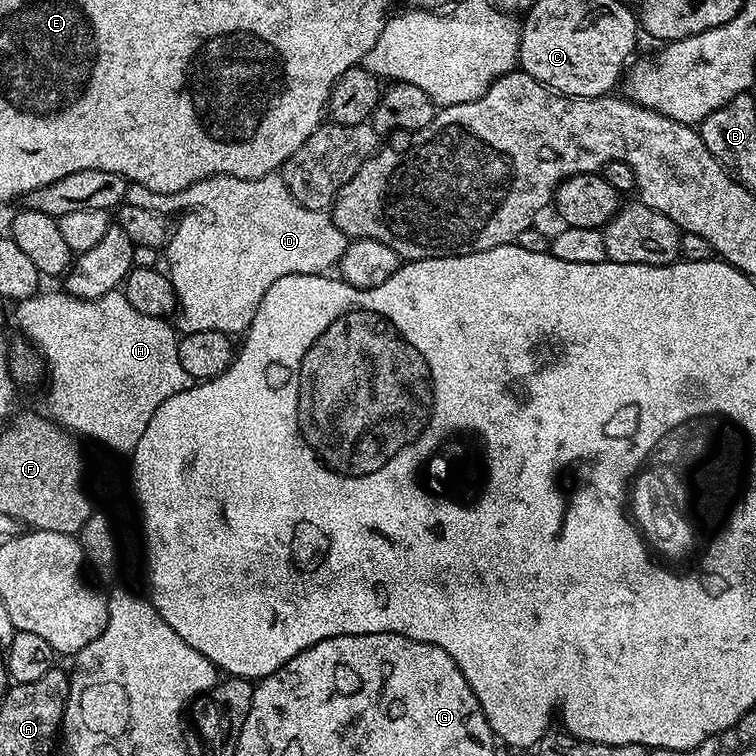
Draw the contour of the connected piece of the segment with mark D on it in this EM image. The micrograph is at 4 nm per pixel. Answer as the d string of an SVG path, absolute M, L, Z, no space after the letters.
M281 173L264 175L258 179L234 178L230 175L212 175L199 180L186 190L174 194L151 192L146 186L129 183L126 202L130 206L149 208L163 216L184 210L204 210L214 217L211 220L181 220L177 230L169 235L164 247L168 262L166 274L174 286L178 316L180 312L181 333L226 332L229 334L247 333L254 322L254 314L266 298L266 290L278 278L292 273L323 275L335 269L342 254L348 249L349 237L338 230L327 211L314 211L302 206L289 192Z

